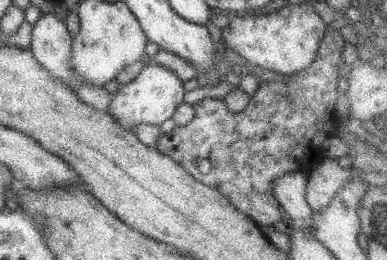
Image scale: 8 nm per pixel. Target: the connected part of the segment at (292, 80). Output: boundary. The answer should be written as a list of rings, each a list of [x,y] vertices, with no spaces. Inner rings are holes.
[[[330,29],[324,33],[324,36],[320,38],[318,42],[318,50],[314,60],[310,63],[308,69],[304,72],[292,73],[284,75],[284,84],[282,81],[277,82],[262,82],[256,86],[254,90],[255,94],[249,99],[245,110],[240,113],[230,113],[226,111],[226,107],[220,99],[204,98],[197,104],[193,105],[193,118],[185,126],[175,126],[175,128],[168,134],[160,134],[158,138],[158,145],[156,150],[160,154],[169,156],[169,158],[176,162],[189,176],[192,176],[196,182],[201,182],[206,186],[212,188],[212,190],[218,190],[222,196],[225,196],[232,205],[234,205],[240,212],[248,215],[257,226],[269,226],[280,220],[280,204],[278,200],[274,198],[272,194],[272,187],[274,187],[274,179],[289,174],[290,172],[298,172],[303,176],[307,176],[306,180],[311,174],[311,170],[315,168],[322,160],[328,155],[327,143],[330,139],[336,139],[334,135],[334,129],[336,129],[336,117],[335,114],[335,102],[339,97],[338,90],[336,90],[336,80],[338,80],[338,67],[341,66],[340,56],[342,56],[342,46],[345,41],[340,37],[340,34],[336,29]]]

